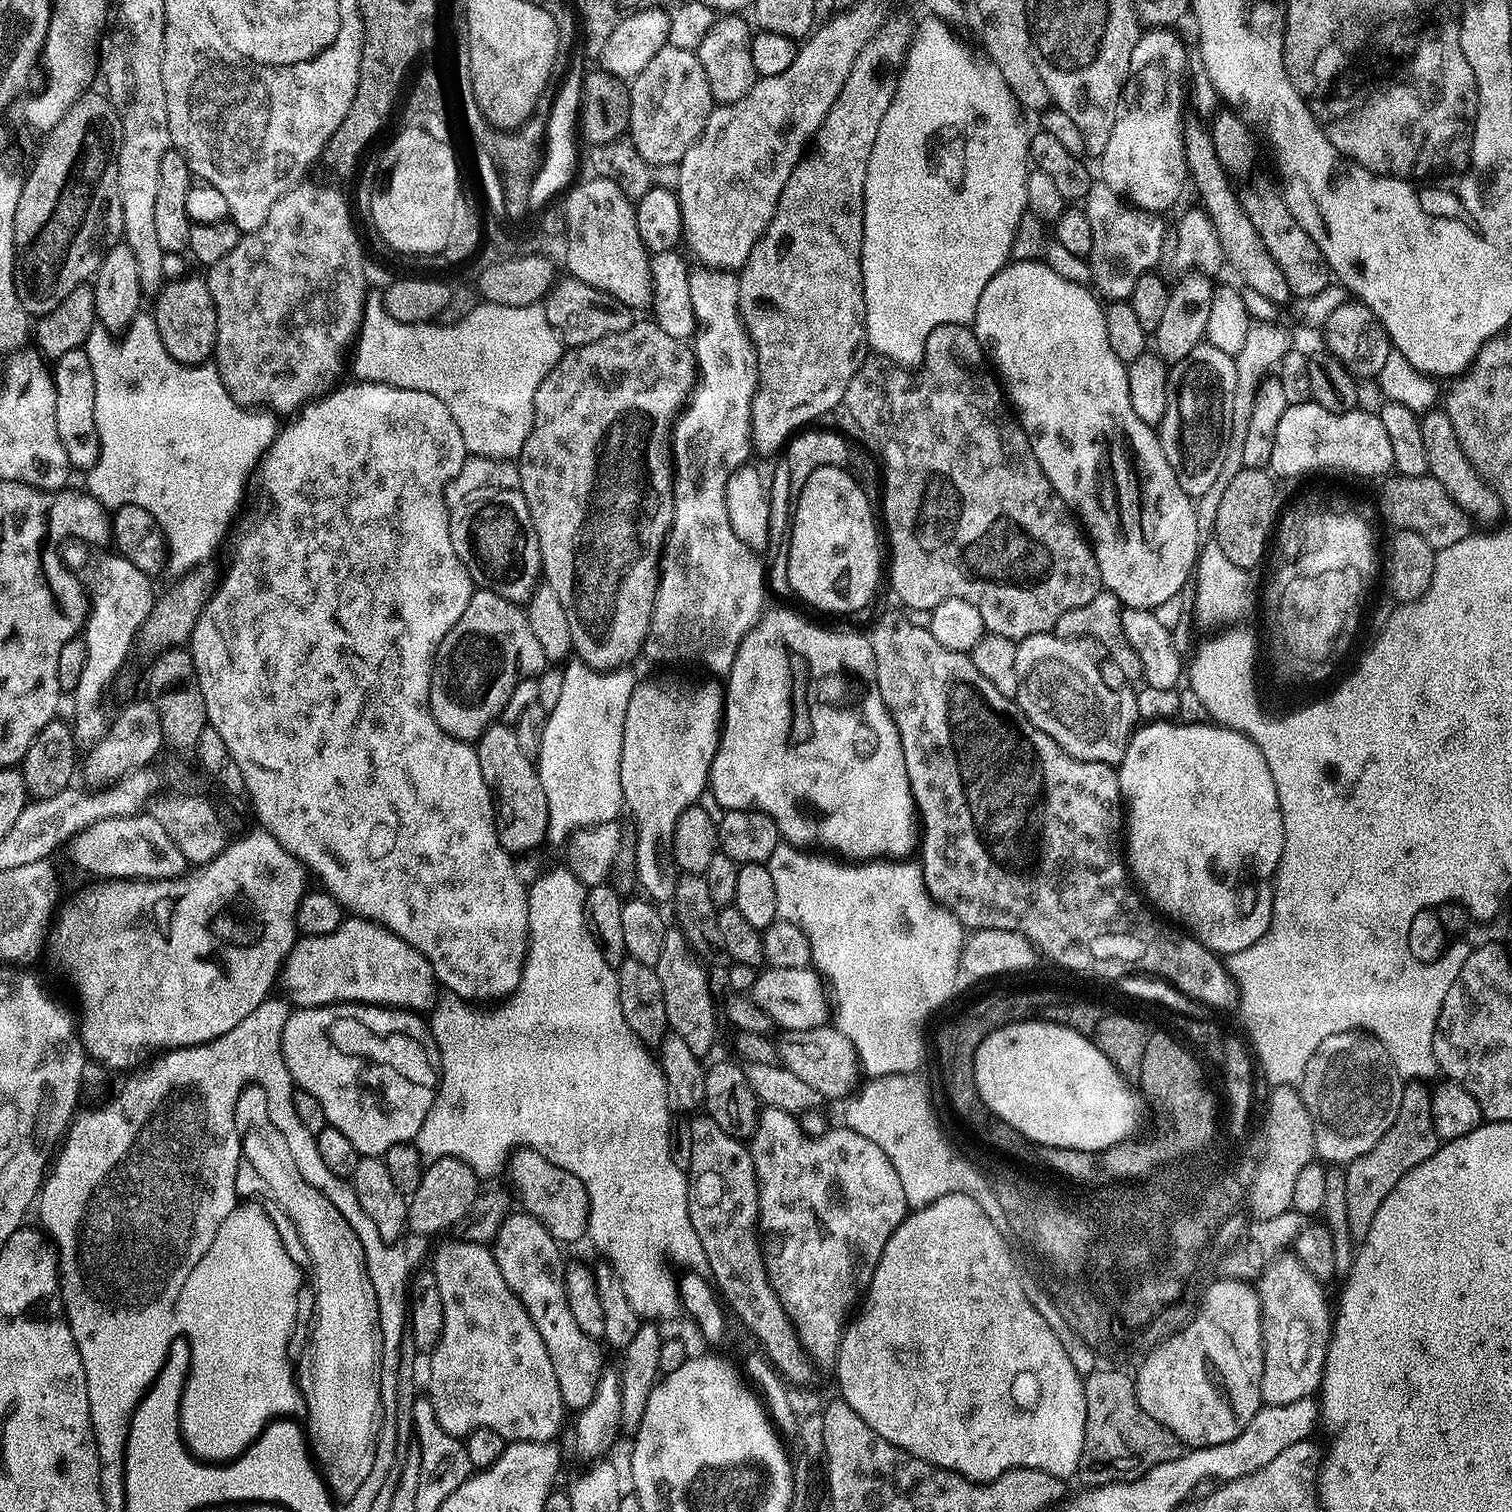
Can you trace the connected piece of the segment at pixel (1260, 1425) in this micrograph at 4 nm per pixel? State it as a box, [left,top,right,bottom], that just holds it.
[1139,1397,1319,1506]

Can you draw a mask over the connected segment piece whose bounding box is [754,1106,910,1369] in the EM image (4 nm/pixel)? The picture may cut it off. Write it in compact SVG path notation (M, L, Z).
M771 1106L765 1107L763 1111L764 1117L760 1120L760 1129L756 1132L756 1148L754 1147L756 1171L764 1175L764 1205L758 1209L758 1220L760 1216L761 1222L768 1227L768 1232L772 1235L770 1252L794 1252L794 1260L798 1260L798 1326L796 1327L796 1336L800 1339L800 1345L808 1353L813 1365L817 1369L831 1369L836 1363L846 1325L853 1315L852 1307L855 1306L856 1299L860 1296L860 1291L863 1290L864 1292L871 1284L875 1268L882 1258L883 1251L886 1250L887 1240L891 1238L891 1235L896 1230L892 1224L895 1224L896 1227L899 1226L896 1220L901 1223L905 1220L900 1216L900 1212L908 1216L910 1209L906 1200L900 1200L900 1187L902 1185L896 1184L898 1174L895 1173L894 1168L888 1168L888 1164L884 1164L884 1160L887 1158L886 1154L876 1152L876 1148L872 1148L870 1138L863 1137L860 1133L857 1136L848 1136L848 1127L838 1126L838 1128L833 1127L831 1130L828 1130L828 1140L820 1138L820 1144L807 1144L803 1140L793 1144L790 1150L782 1150L782 1146L776 1144L776 1136L782 1134L782 1130L786 1130L791 1136L795 1134L800 1129L792 1128L792 1124L797 1120L797 1117L792 1114L780 1116L780 1108Z

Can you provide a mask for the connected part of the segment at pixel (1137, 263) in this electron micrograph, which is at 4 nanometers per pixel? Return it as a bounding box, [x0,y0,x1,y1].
[1082,191,1164,298]

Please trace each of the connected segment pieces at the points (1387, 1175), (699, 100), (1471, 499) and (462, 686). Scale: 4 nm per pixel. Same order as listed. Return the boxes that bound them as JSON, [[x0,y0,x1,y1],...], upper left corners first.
[[1360,1082,1432,1210],[626,47,714,166],[1420,408,1504,522],[437,592,545,742]]

